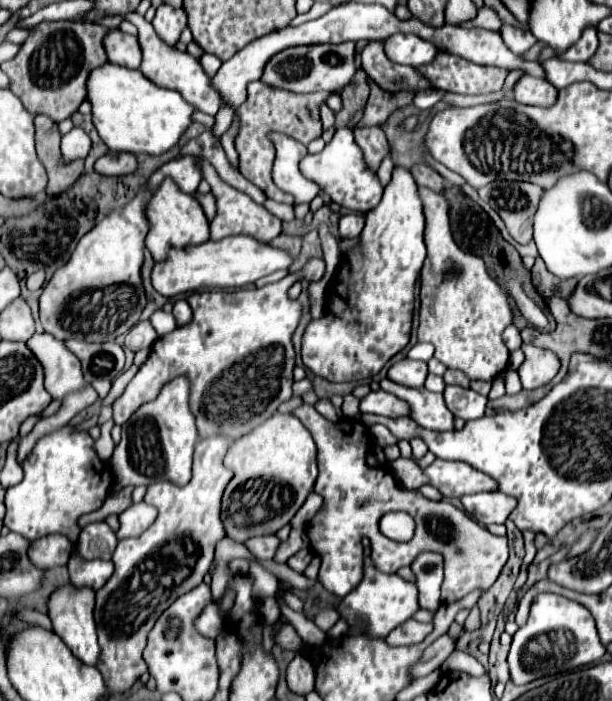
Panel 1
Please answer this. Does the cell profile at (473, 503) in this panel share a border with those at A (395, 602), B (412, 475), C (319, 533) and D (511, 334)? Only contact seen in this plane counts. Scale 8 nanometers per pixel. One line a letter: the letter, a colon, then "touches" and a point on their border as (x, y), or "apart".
A: apart
B: apart
C: touches (474, 519)
D: apart

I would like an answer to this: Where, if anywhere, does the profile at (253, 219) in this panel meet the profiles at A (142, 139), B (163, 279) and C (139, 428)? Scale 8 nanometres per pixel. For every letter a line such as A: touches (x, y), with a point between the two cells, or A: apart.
A: apart
B: touches (238, 235)
C: apart

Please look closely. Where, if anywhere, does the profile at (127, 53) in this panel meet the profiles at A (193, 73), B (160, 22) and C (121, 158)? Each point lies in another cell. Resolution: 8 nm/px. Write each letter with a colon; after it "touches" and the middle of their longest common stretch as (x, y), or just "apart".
A: touches (140, 51)
B: apart
C: apart

